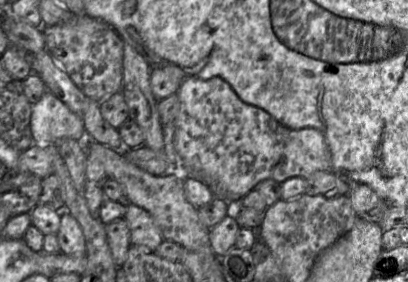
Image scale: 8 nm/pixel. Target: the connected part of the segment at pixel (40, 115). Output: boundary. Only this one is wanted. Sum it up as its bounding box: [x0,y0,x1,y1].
[30,90,86,145]

